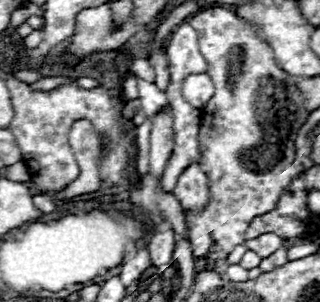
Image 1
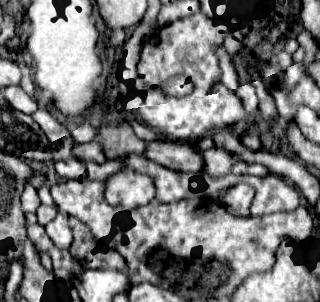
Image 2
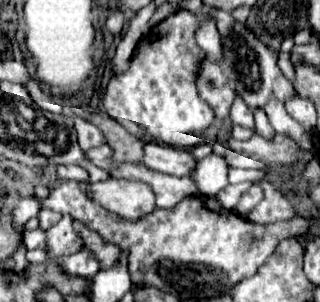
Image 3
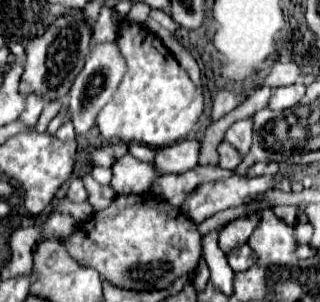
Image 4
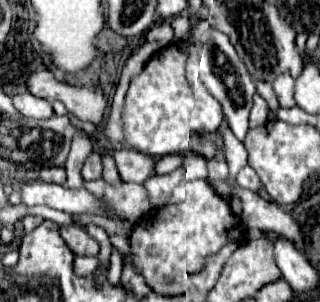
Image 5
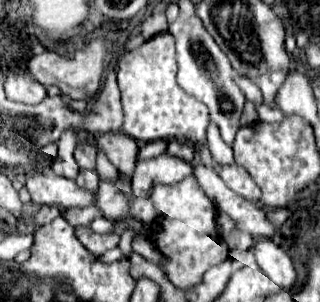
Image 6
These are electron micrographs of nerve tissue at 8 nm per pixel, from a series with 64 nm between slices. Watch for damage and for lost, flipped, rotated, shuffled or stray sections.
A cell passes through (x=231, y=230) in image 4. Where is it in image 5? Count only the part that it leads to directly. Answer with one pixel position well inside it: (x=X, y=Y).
(x=77, y=238)

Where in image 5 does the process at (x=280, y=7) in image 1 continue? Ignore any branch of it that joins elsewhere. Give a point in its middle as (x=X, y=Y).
(x=251, y=266)

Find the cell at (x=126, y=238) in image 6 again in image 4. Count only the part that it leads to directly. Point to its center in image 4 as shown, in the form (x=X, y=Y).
(x=201, y=276)

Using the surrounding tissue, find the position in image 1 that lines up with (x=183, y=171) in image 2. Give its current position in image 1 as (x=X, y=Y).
(x=172, y=145)

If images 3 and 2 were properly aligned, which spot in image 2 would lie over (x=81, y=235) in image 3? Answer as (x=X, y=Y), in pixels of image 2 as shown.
(x=77, y=230)

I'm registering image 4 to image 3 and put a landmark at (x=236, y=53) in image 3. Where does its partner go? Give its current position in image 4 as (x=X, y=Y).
(x=68, y=55)

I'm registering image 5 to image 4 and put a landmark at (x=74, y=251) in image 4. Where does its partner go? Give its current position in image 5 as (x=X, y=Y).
(x=247, y=241)

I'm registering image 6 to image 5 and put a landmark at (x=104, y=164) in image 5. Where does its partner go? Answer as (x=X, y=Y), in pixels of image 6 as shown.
(x=95, y=148)

